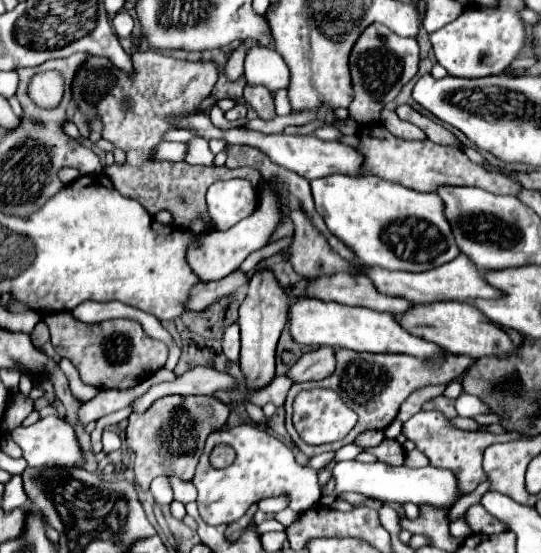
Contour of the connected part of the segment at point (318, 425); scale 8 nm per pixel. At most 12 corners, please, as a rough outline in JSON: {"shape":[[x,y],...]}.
{"shape":[[329,389],[303,391],[293,425],[311,445],[339,441],[357,415]]}

